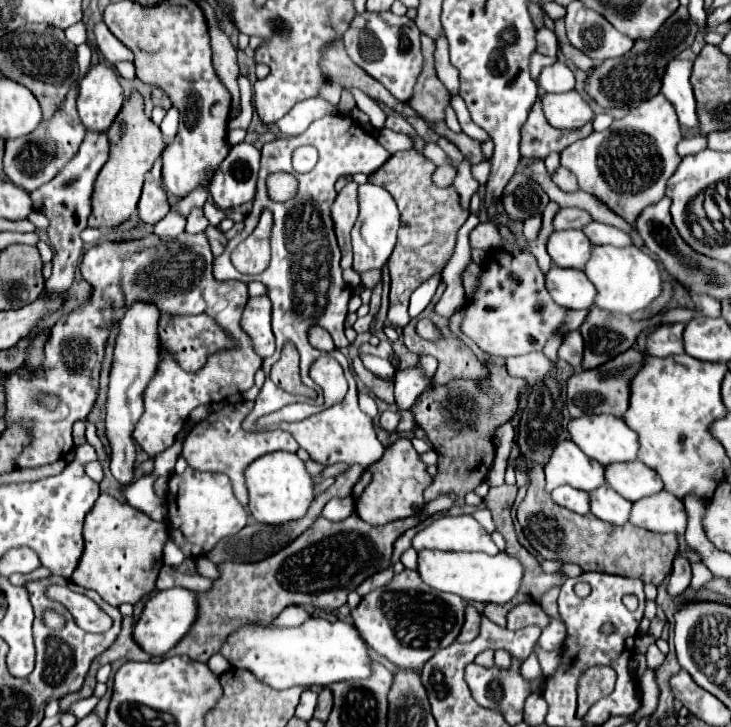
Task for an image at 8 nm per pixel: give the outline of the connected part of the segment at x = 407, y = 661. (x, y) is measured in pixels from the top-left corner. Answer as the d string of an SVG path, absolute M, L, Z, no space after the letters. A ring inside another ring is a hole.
M404 569L382 589L376 587L352 609L354 627L360 637L382 657L404 669L422 667L438 649L448 647L464 623L464 601L458 595L428 587L418 571Z

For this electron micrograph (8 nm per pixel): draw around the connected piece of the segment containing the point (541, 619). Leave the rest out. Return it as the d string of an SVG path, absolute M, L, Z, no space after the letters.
M518 603L508 613L508 629L522 629L528 625L548 625L548 615L536 603Z

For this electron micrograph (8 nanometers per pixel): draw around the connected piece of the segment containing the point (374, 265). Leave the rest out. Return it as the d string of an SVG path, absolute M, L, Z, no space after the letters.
M372 183L358 187L358 205L360 213L352 229L352 249L354 249L354 271L362 273L368 269L380 269L388 261L396 245L396 231L400 227L400 217L392 195L386 189Z

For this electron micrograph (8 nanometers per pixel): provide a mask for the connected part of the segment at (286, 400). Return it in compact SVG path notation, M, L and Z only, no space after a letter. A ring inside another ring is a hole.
M266 375L266 383L262 385L262 389L260 389L260 393L258 393L258 397L256 397L256 407L254 407L254 411L244 419L244 423L248 425L250 431L260 431L262 427L256 423L260 417L264 417L264 415L268 415L268 413L274 413L274 411L278 411L278 409L282 409L282 407L286 407L286 405L290 405L290 403L296 403L296 401L300 401L300 397L296 397L296 395L286 395L284 389L276 387L276 385L270 381L270 375Z

